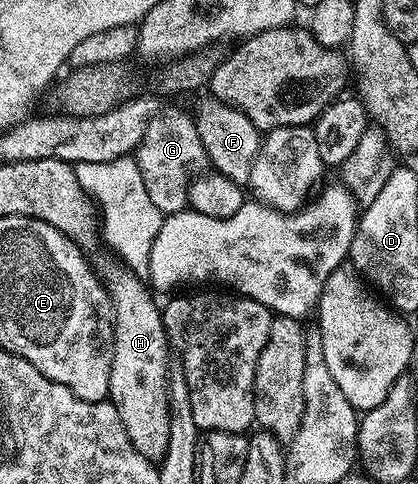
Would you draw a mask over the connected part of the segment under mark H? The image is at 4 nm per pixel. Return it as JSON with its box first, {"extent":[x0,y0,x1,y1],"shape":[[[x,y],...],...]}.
{"extent":[96,257,172,463],"shape":[[[110,257],[96,261],[96,272],[102,278],[106,293],[114,305],[114,350],[109,400],[113,401],[116,411],[120,411],[120,419],[124,423],[124,431],[128,431],[128,439],[132,439],[132,447],[136,447],[136,451],[140,451],[140,455],[149,461],[158,463],[168,451],[170,373],[166,364],[170,357],[172,361],[172,353],[168,348],[159,302],[154,302],[155,294],[141,276],[127,268],[121,260]]]}

